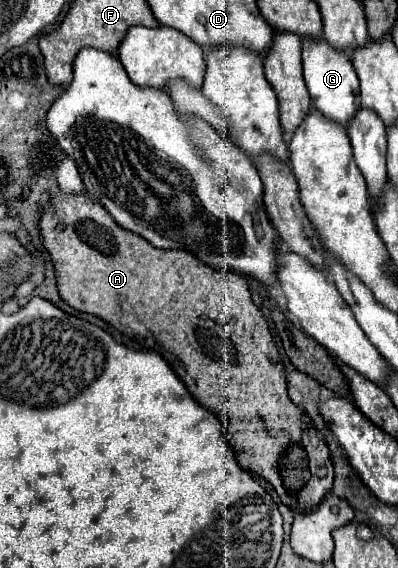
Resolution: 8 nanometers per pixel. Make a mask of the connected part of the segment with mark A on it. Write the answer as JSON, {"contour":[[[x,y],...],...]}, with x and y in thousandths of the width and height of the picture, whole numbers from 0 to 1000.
{"contour":[[[136,342],[126,349],[126,359],[136,363],[136,370],[106,377],[101,408],[116,440],[136,458],[151,521],[186,546],[236,553],[322,592],[357,592],[362,613],[402,620],[467,676],[477,694],[513,718],[553,732],[563,746],[563,771],[583,778],[598,817],[613,827],[643,831],[653,842],[693,856],[693,838],[704,838],[709,810],[719,806],[729,785],[759,782],[779,813],[784,842],[749,870],[749,898],[779,901],[804,887],[804,880],[834,870],[839,820],[824,785],[809,764],[764,732],[764,722],[749,718],[724,697],[719,648],[704,634],[673,567],[658,546],[633,528],[618,489],[593,479],[548,479],[538,472],[523,472],[462,440],[382,437],[382,430],[372,430],[347,412],[302,401],[286,384],[256,366],[256,359],[241,359],[231,349],[221,349],[221,342]]]}

